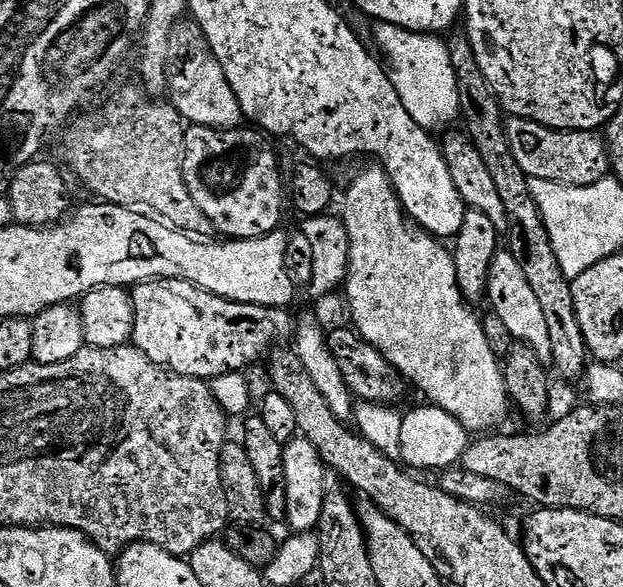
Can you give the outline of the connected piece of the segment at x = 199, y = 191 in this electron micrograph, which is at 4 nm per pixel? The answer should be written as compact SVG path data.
M194 124L184 129L184 146L180 157L182 174L190 198L202 210L209 225L221 232L221 237L229 240L253 240L269 236L280 225L280 211L286 208L286 184L280 181L280 164L276 152L267 144L263 131L252 126L238 128L207 128Z

